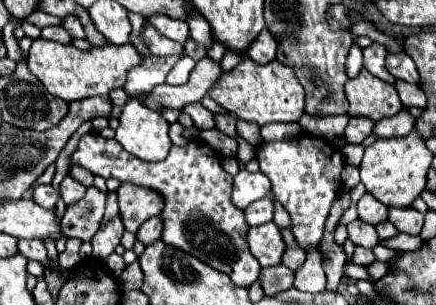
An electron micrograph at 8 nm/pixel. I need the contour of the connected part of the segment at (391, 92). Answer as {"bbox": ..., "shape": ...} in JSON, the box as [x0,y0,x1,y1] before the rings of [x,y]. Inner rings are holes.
{"bbox":[345,69,403,121],"shape":[[[361,69],[361,73],[355,79],[347,81],[345,95],[351,103],[351,117],[369,117],[373,121],[379,121],[403,109],[397,89],[391,83],[377,79],[365,69]]]}

